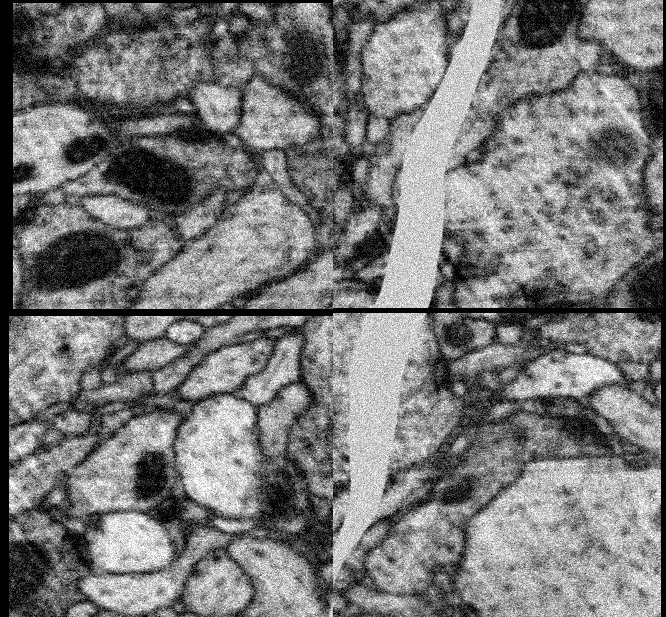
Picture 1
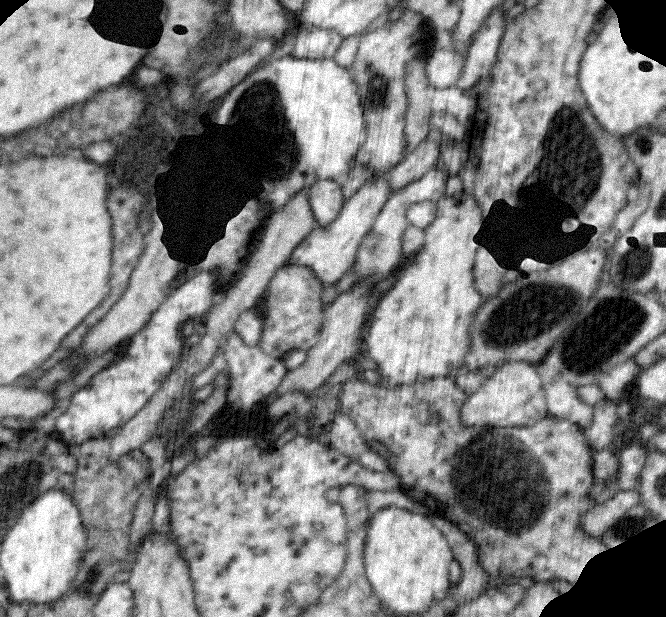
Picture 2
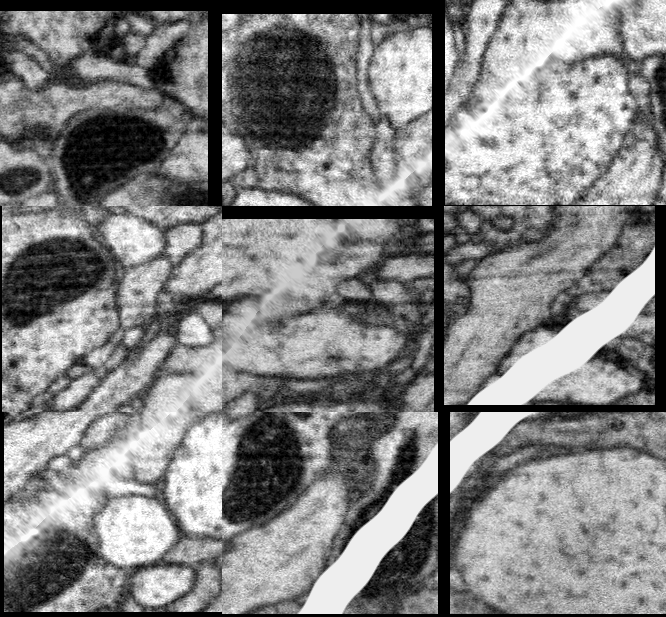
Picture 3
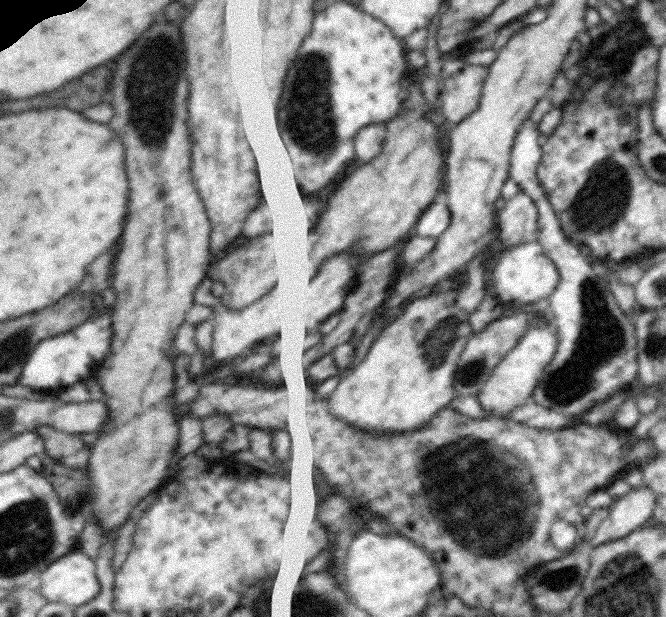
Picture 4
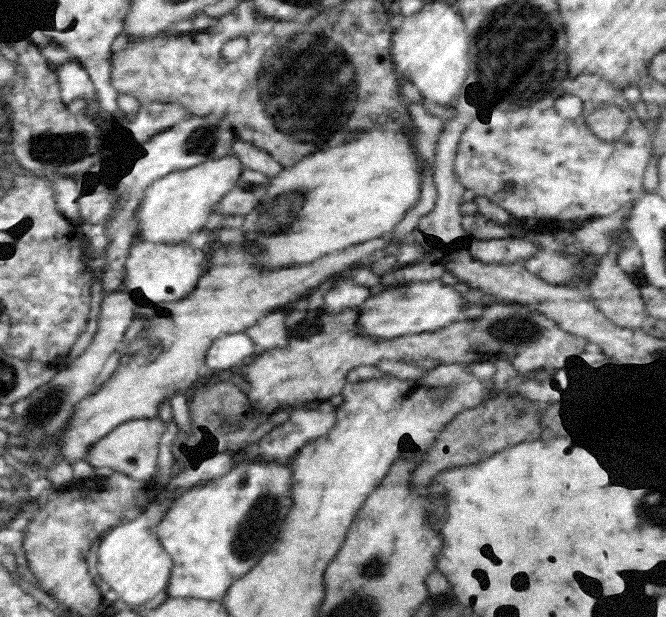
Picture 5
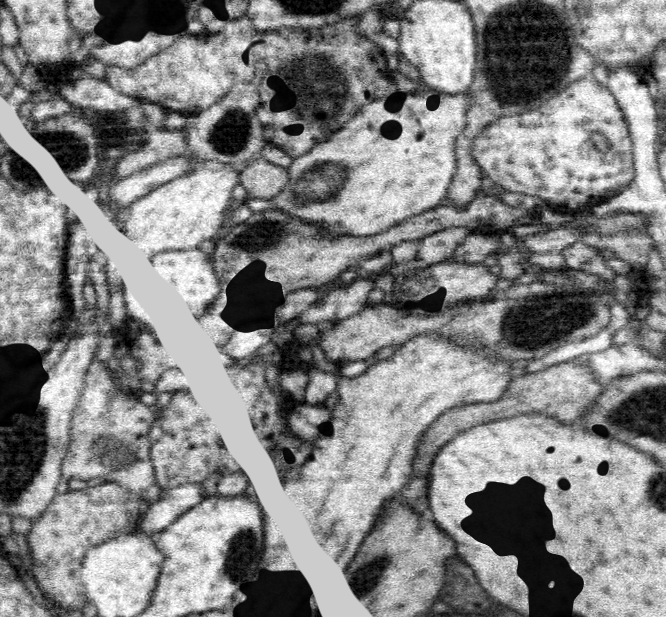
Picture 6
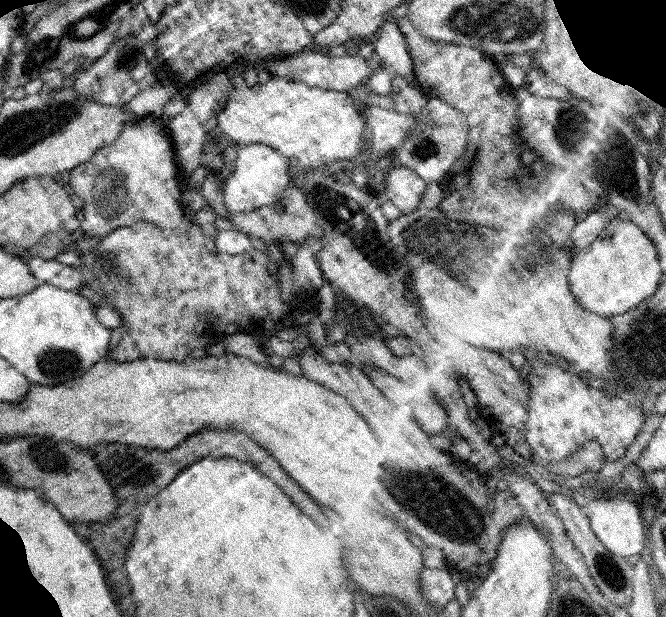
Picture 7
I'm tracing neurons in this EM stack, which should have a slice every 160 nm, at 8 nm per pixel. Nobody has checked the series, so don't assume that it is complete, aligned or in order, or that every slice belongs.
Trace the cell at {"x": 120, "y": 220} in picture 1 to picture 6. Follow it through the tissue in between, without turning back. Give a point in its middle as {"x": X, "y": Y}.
{"x": 184, "y": 276}

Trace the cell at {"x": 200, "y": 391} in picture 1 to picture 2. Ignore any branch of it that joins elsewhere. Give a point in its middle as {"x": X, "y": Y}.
{"x": 330, "y": 252}

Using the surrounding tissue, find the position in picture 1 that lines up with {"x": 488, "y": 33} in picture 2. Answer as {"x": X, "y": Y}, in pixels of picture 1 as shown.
{"x": 31, "y": 432}

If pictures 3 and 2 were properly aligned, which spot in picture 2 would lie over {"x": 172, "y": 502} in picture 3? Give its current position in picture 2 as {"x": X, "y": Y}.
{"x": 328, "y": 42}

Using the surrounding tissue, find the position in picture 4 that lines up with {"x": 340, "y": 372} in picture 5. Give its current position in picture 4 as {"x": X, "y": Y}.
{"x": 313, "y": 255}

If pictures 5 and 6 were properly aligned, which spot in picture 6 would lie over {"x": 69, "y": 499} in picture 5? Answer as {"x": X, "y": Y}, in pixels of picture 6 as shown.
{"x": 57, "y": 509}

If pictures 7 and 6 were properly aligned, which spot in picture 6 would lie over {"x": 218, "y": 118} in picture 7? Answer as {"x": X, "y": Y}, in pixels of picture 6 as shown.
{"x": 93, "y": 319}

